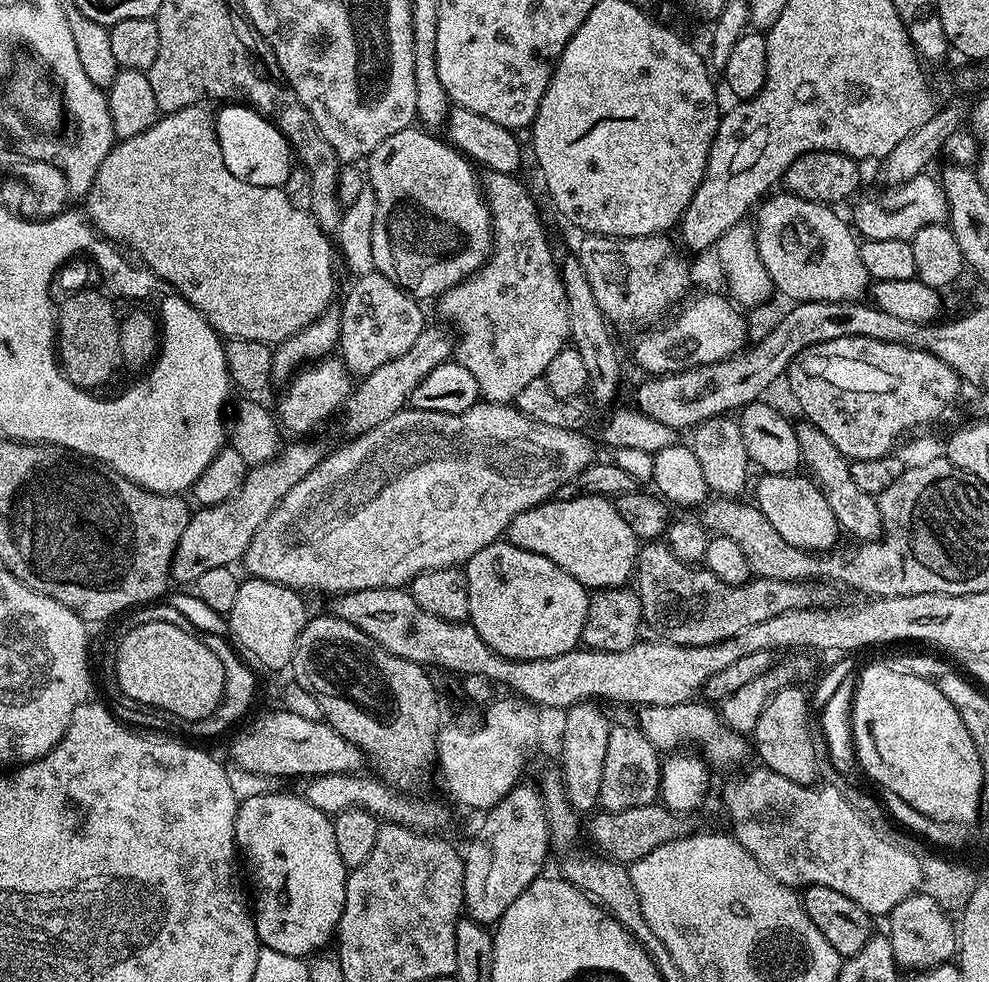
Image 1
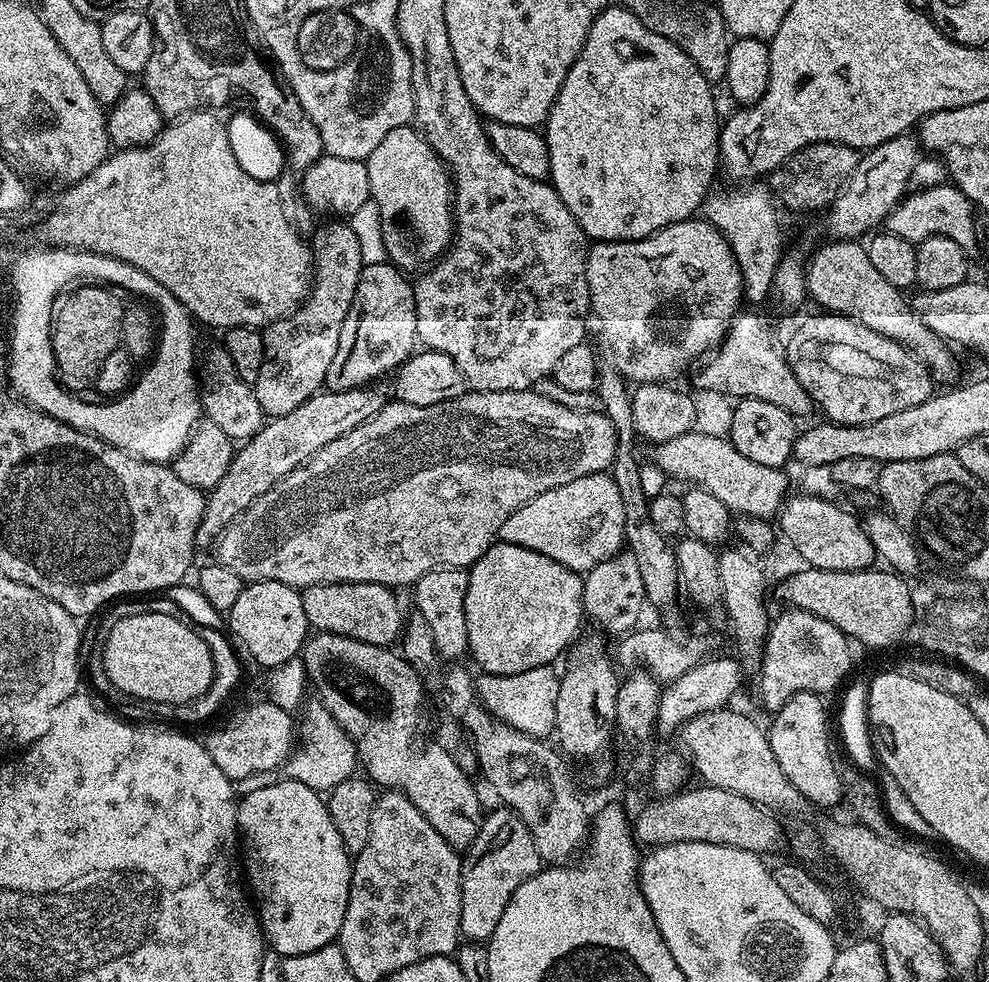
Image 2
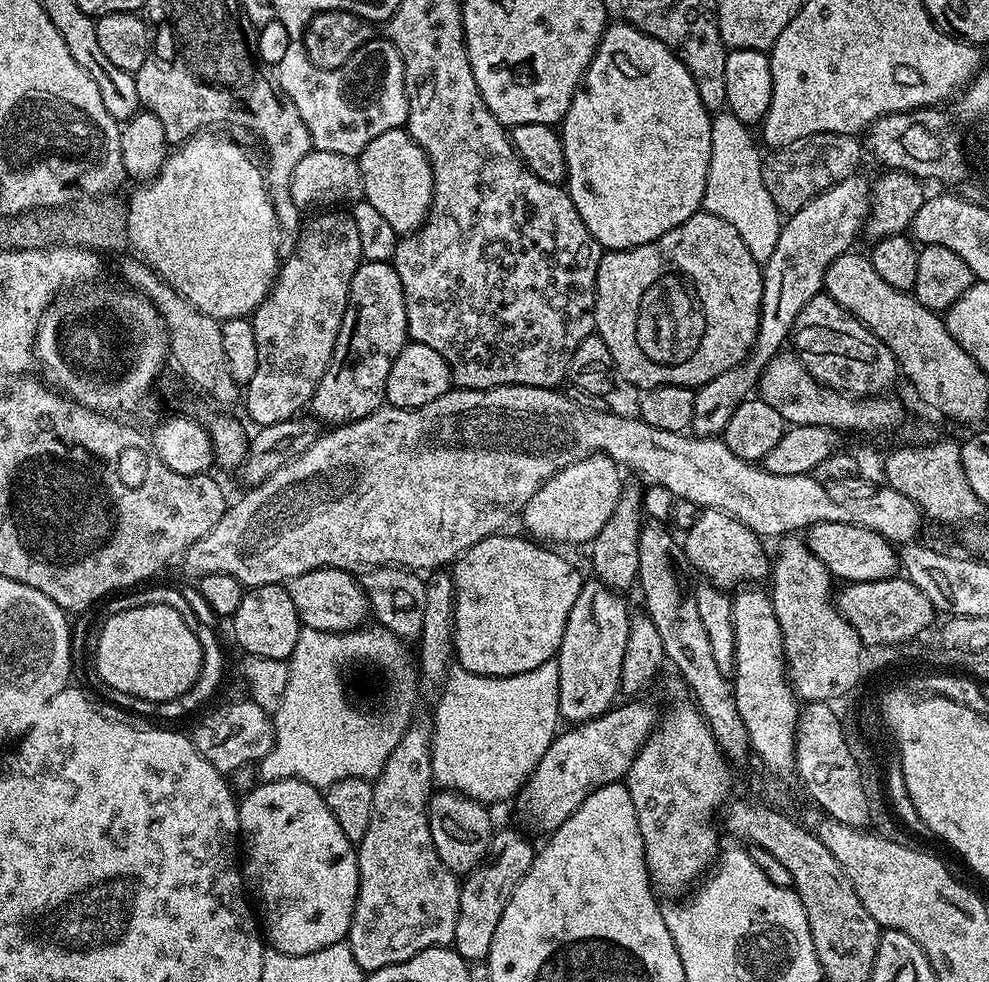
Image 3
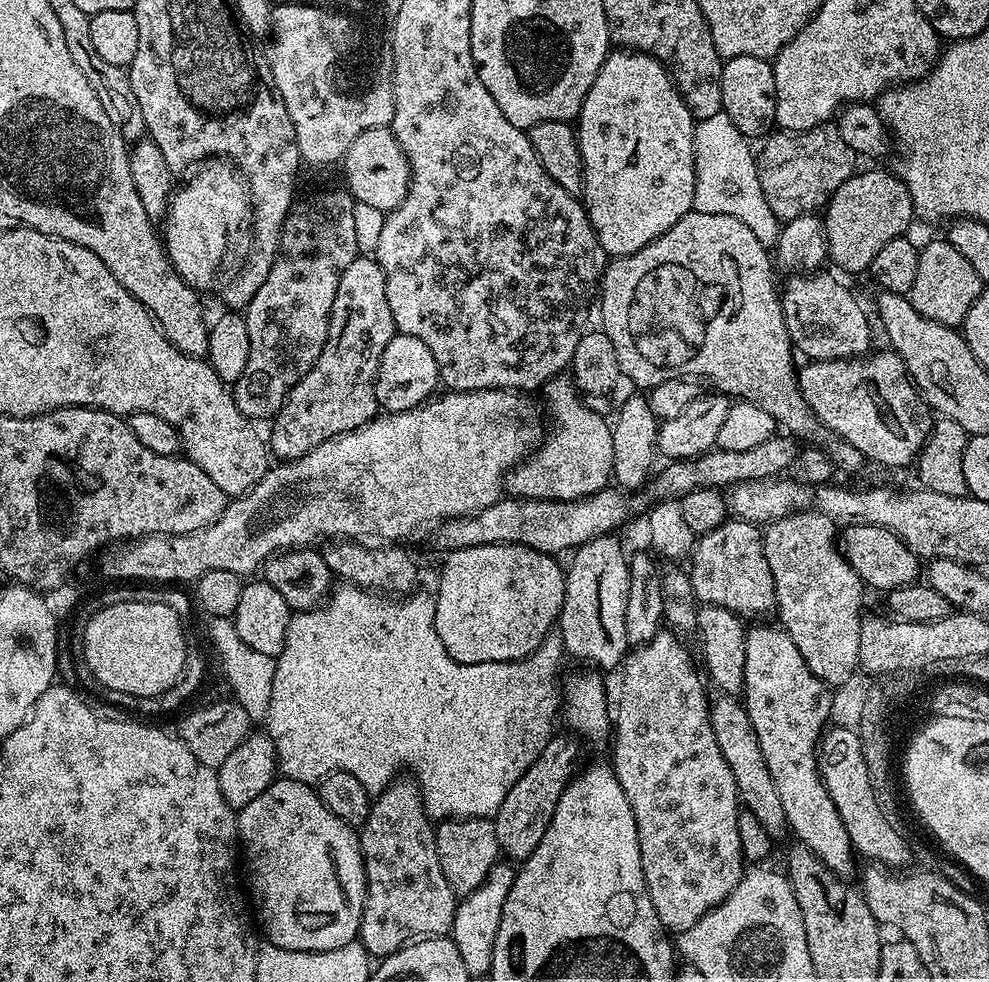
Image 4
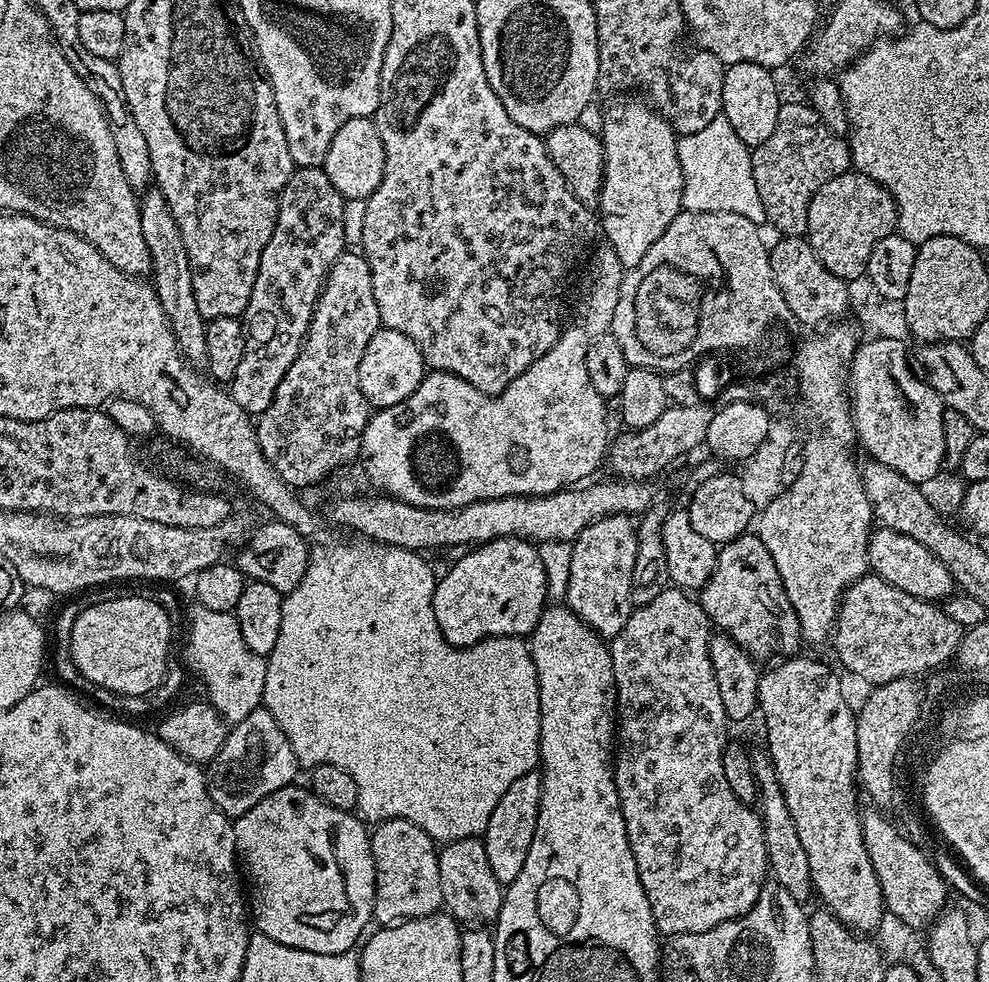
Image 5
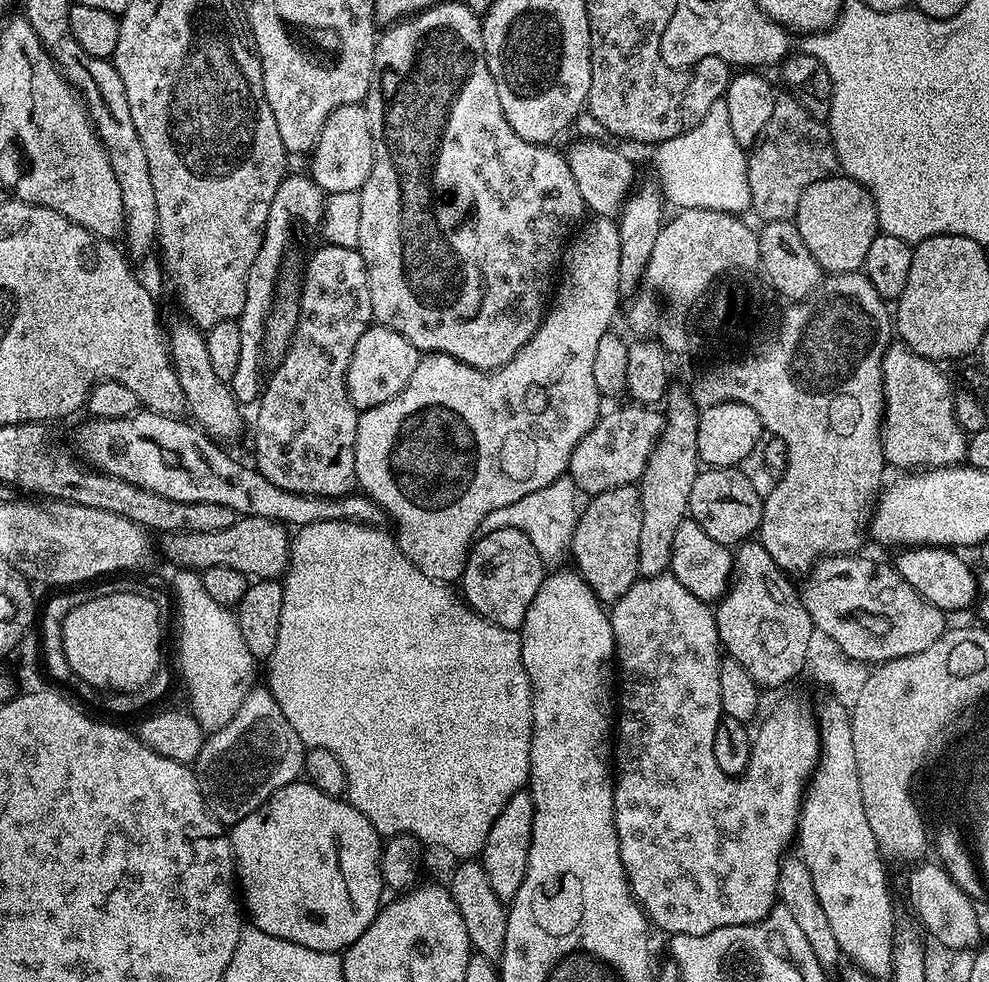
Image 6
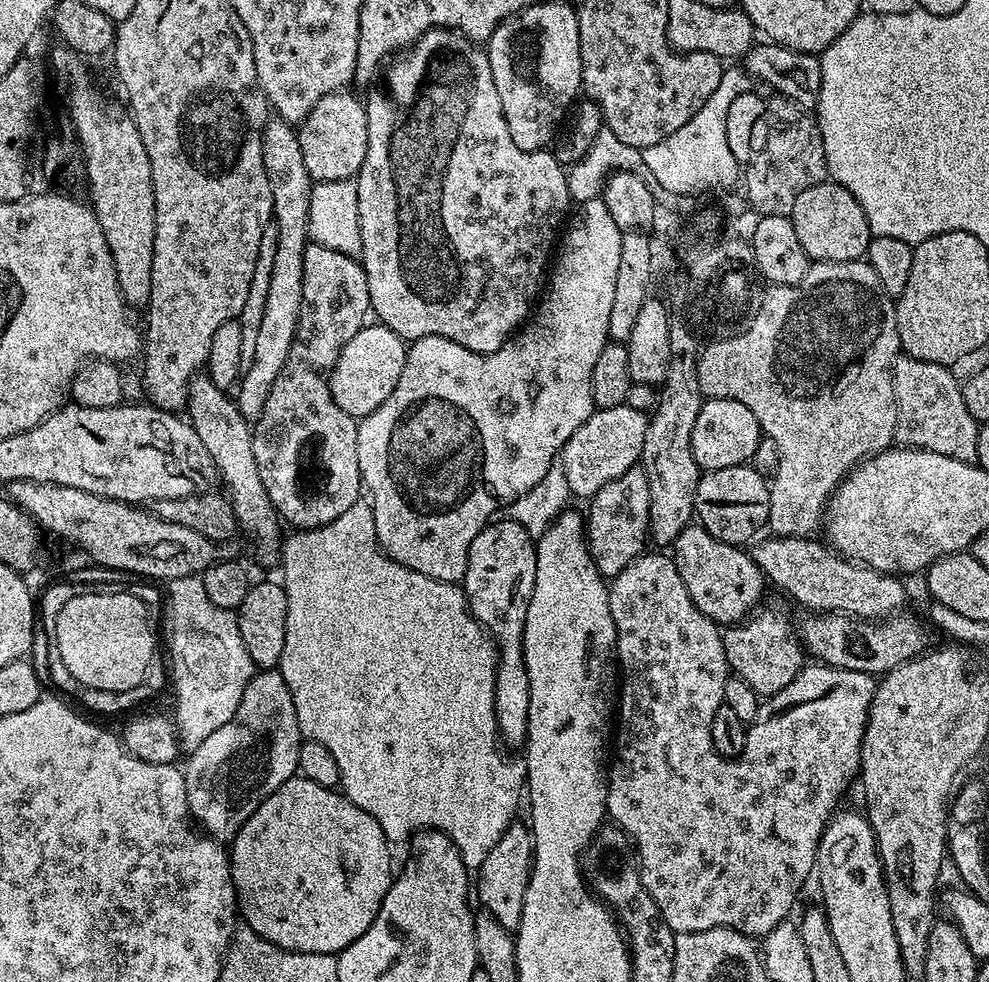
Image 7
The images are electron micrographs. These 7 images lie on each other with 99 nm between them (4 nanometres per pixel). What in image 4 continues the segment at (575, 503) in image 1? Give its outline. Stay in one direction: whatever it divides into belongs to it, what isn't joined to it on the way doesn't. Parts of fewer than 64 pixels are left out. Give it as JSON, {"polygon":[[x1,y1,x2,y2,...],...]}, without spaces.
{"polygon":[[553,375,543,385,543,392,548,399,547,415,548,412,552,415,556,429,553,432,551,429,540,447,508,473,507,491,513,497,526,500,580,500,609,487,613,479,613,425,588,408,567,375]]}

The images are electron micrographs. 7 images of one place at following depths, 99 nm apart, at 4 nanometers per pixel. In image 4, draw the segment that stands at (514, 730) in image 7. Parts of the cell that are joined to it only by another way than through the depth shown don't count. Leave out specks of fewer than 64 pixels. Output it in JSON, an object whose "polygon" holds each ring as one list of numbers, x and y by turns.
{"polygon":[[487,544,486,546,470,546,469,548,454,548,447,553,444,565,440,568,440,585,434,591,436,609,434,610,434,630,438,638,442,638,442,646,459,664,477,664,478,662,510,662,511,660,525,660,529,654,536,651,550,633,557,627,564,601,564,574,565,569,559,564,555,555,539,552,530,546,521,544]]}

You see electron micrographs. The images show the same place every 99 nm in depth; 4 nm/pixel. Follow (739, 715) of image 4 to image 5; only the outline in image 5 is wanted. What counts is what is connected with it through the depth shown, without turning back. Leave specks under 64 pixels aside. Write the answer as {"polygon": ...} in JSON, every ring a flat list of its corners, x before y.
{"polygon":[[753,751,751,758,756,789,759,792,758,811,764,827,764,841,771,879,782,885,790,894,790,898,808,902,808,899,813,899,814,896,810,878,810,862,806,858,805,848,802,847,802,838,798,838,798,826,794,826,794,818,790,818,790,806,786,806,786,798,778,782,778,774,774,770,772,759,768,757,767,751]]}

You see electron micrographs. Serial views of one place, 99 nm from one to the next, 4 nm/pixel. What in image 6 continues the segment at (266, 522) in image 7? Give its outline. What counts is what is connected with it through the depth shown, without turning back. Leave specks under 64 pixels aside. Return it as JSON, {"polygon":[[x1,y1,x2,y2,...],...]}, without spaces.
{"polygon":[[179,318,172,324,172,332,167,333,168,355,172,358,172,369,178,374,178,392,184,395,184,400,188,403,192,410,191,419,195,421,199,427,203,428,206,435,211,436,217,442,225,442,224,440,236,440,240,436,240,431,244,428,244,420,240,417,242,405,237,402,232,393,229,381,218,378,218,373,214,371,210,363,210,353,206,351,206,335,198,327,187,318]]}

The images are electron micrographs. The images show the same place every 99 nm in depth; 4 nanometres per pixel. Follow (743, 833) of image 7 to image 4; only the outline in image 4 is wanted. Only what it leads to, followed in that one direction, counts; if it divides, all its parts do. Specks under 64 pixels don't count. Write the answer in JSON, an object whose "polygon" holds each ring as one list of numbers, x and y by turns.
{"polygon":[[662,630,648,644,633,647,625,655,622,661,624,673,620,676,620,705,614,708,614,740,616,745,612,748,610,763,622,790,626,790,626,798,630,798,630,810,634,810,634,822,638,826,638,846,642,854,642,874,646,878,646,886,650,894,650,902,654,902,654,910,660,919,660,925,669,933,679,934,690,930,710,910,714,910,726,897,738,886,738,882,744,877,746,871,746,859,742,846,739,844,738,836,738,797,736,794,736,783,730,774,730,768,715,741,713,727,709,722,710,703,708,693,704,690,702,672,692,661,688,648,683,644,681,637,671,630]]}

